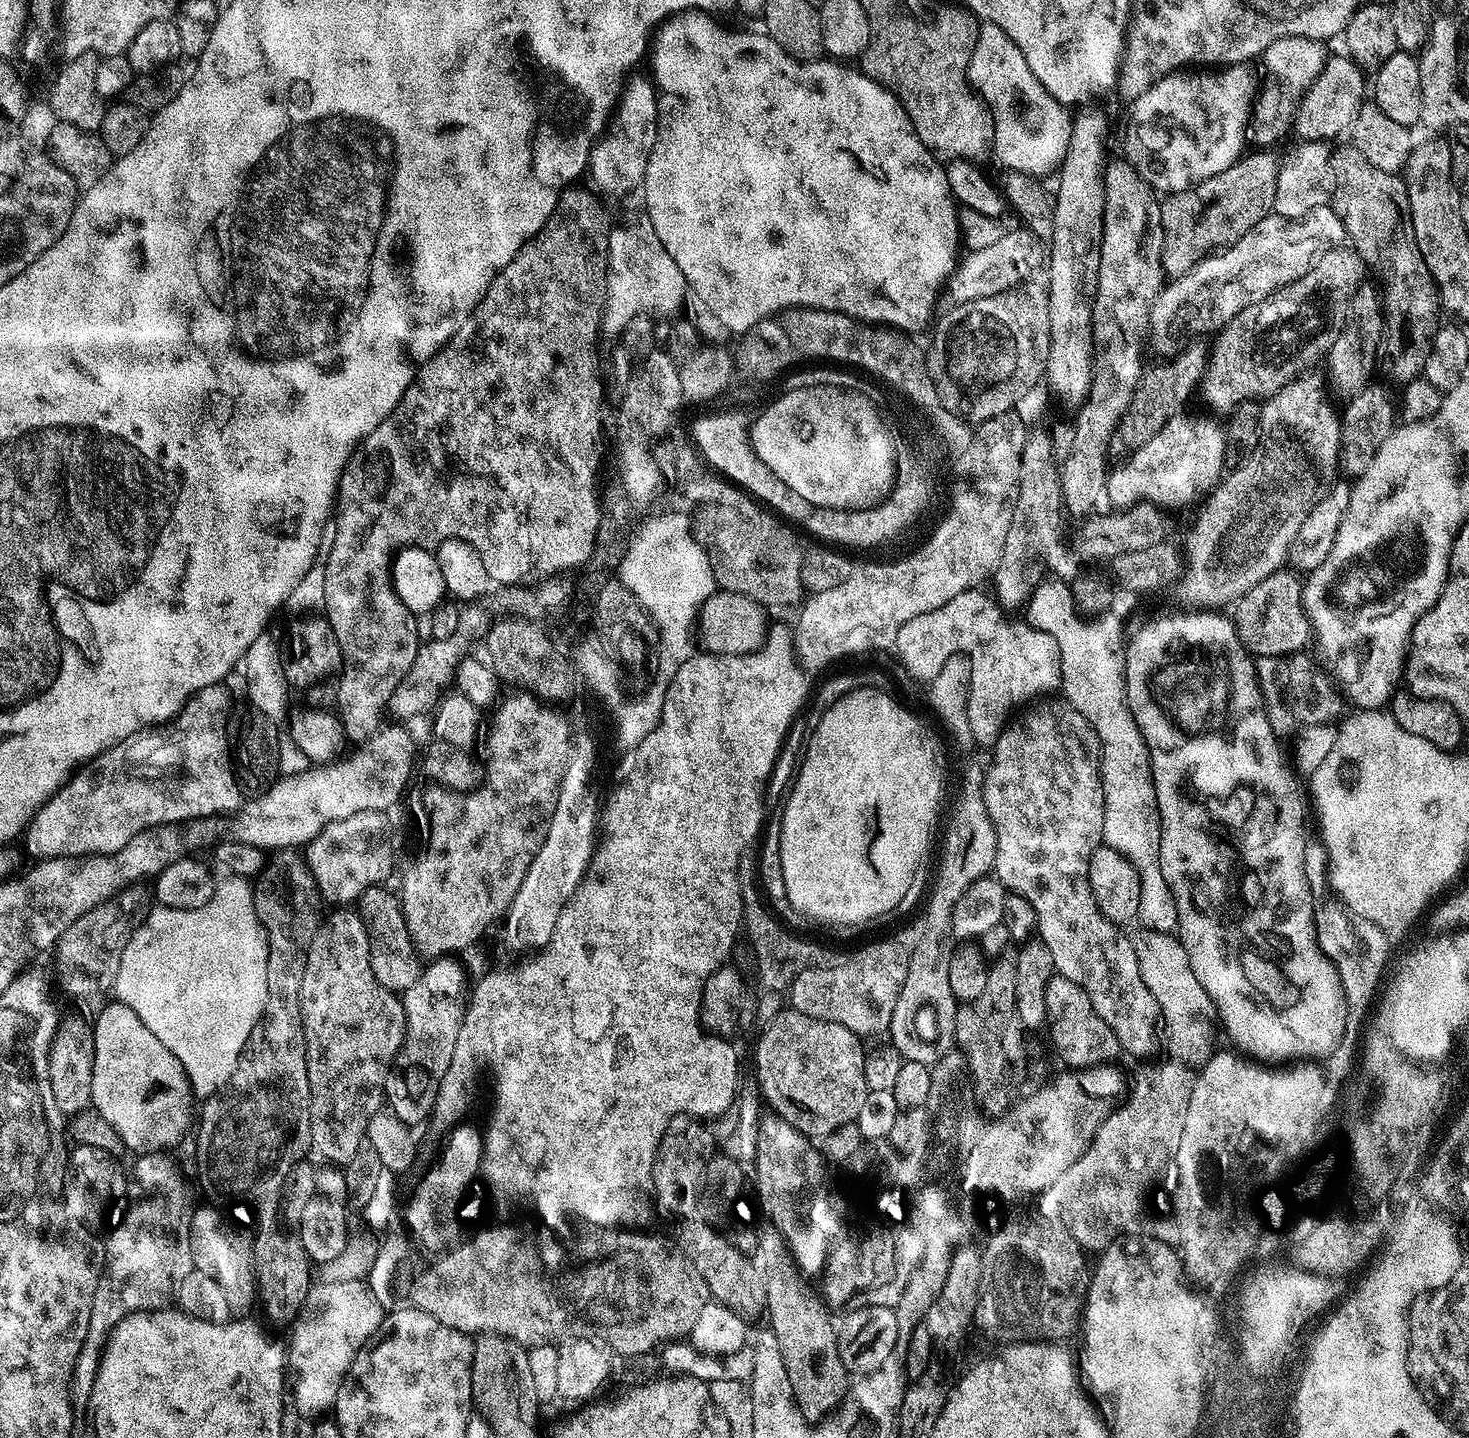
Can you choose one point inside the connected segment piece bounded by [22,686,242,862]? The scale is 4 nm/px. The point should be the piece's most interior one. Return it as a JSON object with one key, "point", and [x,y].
{"point":[162,775]}

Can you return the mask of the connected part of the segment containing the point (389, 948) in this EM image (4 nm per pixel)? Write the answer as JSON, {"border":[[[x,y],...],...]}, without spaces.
{"border":[[[375,884],[360,896],[358,911],[368,928],[370,966],[374,970],[374,978],[378,978],[378,982],[386,990],[403,994],[407,988],[418,982],[422,973],[422,957],[410,938],[399,895],[393,889],[391,892],[384,884]]]}

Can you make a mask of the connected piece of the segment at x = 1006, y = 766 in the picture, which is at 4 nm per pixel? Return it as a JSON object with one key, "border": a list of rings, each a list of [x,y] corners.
{"border":[[[1067,702],[1059,703],[1044,704],[1041,708],[1029,707],[1027,709],[1029,712],[1021,720],[1016,718],[1009,723],[1004,733],[998,737],[994,747],[991,749],[991,752],[993,751],[992,765],[987,765],[986,768],[982,802],[984,802],[985,810],[988,811],[988,816],[986,816],[987,823],[994,826],[994,834],[996,835],[994,876],[1011,895],[1021,896],[1034,908],[1038,940],[1047,950],[1050,950],[1055,971],[1059,975],[1070,978],[1070,982],[1078,982],[1078,986],[1082,986],[1082,990],[1086,990],[1094,1010],[1098,1010],[1098,1018],[1102,1018],[1102,1022],[1106,1022],[1106,1026],[1110,1026],[1110,1030],[1114,1030],[1121,1049],[1127,1055],[1129,1052],[1132,1056],[1148,1058],[1151,1057],[1148,1055],[1155,1048],[1158,1048],[1159,1004],[1155,1001],[1154,995],[1151,994],[1150,990],[1146,988],[1146,984],[1142,982],[1138,960],[1135,958],[1133,937],[1131,935],[1123,936],[1120,933],[1123,932],[1121,925],[1110,922],[1110,918],[1106,918],[1102,914],[1102,910],[1098,910],[1098,902],[1094,902],[1094,894],[1090,890],[1090,878],[1088,877],[1090,874],[1090,854],[1094,854],[1094,850],[1101,847],[1104,838],[1104,795],[1100,785],[1100,740],[1097,739],[1096,732],[1086,722],[1086,718],[1082,718],[1082,714],[1078,714],[1078,710],[1074,710],[1072,705]]]}

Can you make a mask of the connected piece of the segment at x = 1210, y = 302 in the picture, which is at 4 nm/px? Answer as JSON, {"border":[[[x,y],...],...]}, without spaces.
{"border":[[[1328,204],[1310,210],[1301,220],[1285,220],[1275,214],[1269,214],[1258,226],[1246,230],[1238,242],[1219,249],[1199,260],[1190,271],[1179,278],[1172,278],[1160,289],[1158,298],[1150,310],[1150,340],[1164,351],[1164,354],[1175,354],[1185,347],[1193,338],[1204,338],[1207,332],[1219,333],[1246,306],[1254,306],[1262,302],[1270,294],[1282,290],[1282,286],[1290,286],[1302,274],[1306,274],[1330,250],[1345,247],[1346,237],[1342,218]]]}

